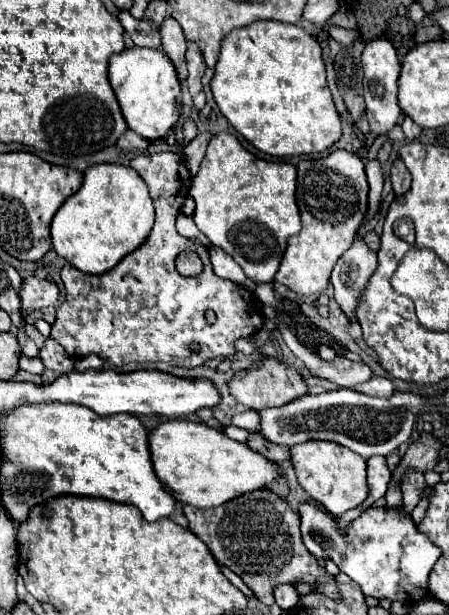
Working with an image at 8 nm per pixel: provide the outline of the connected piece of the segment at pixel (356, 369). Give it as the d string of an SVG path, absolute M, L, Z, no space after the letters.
M279 321L277 329L281 331L283 341L287 343L287 347L311 369L311 373L313 373L315 377L329 379L329 381L333 381L333 383L337 383L337 385L341 385L341 387L353 387L353 385L359 385L359 383L369 381L369 379L373 377L371 369L369 369L363 361L355 363L355 361L349 361L349 359L337 355L333 363L327 363L327 361L323 361L317 353L311 353L309 349L305 349L305 347L295 339L293 331L291 331L283 321Z

